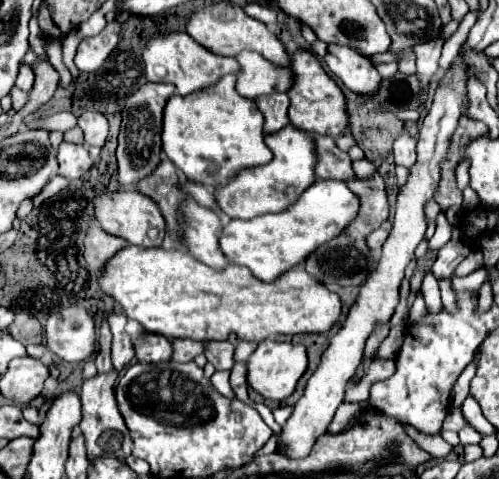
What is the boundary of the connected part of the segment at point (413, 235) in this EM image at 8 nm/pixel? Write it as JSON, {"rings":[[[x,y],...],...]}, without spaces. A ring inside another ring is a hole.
{"rings":[[[457,56],[437,88],[437,94],[433,98],[433,106],[429,108],[429,112],[423,120],[421,132],[419,132],[417,162],[409,172],[407,184],[399,190],[399,196],[397,196],[397,208],[395,208],[397,212],[395,212],[395,220],[393,220],[393,230],[383,244],[383,254],[381,254],[375,270],[371,272],[369,280],[361,286],[361,292],[359,292],[355,304],[351,306],[341,330],[331,338],[329,348],[323,352],[321,364],[315,370],[315,374],[309,378],[309,384],[307,384],[303,398],[295,404],[291,418],[287,420],[287,424],[281,430],[281,436],[279,436],[281,448],[277,452],[283,456],[289,456],[293,460],[301,460],[301,458],[309,456],[309,450],[313,448],[317,436],[327,432],[327,426],[333,420],[335,410],[343,400],[349,378],[355,374],[355,370],[361,362],[365,340],[369,338],[375,322],[387,322],[395,312],[395,306],[399,302],[399,284],[403,280],[405,266],[413,258],[413,252],[427,230],[423,204],[435,192],[435,186],[439,180],[439,162],[443,160],[443,156],[447,152],[449,138],[451,138],[453,130],[457,128],[457,120],[463,112],[461,106],[467,100],[465,72],[467,72],[467,64],[461,60],[461,56]]]}

